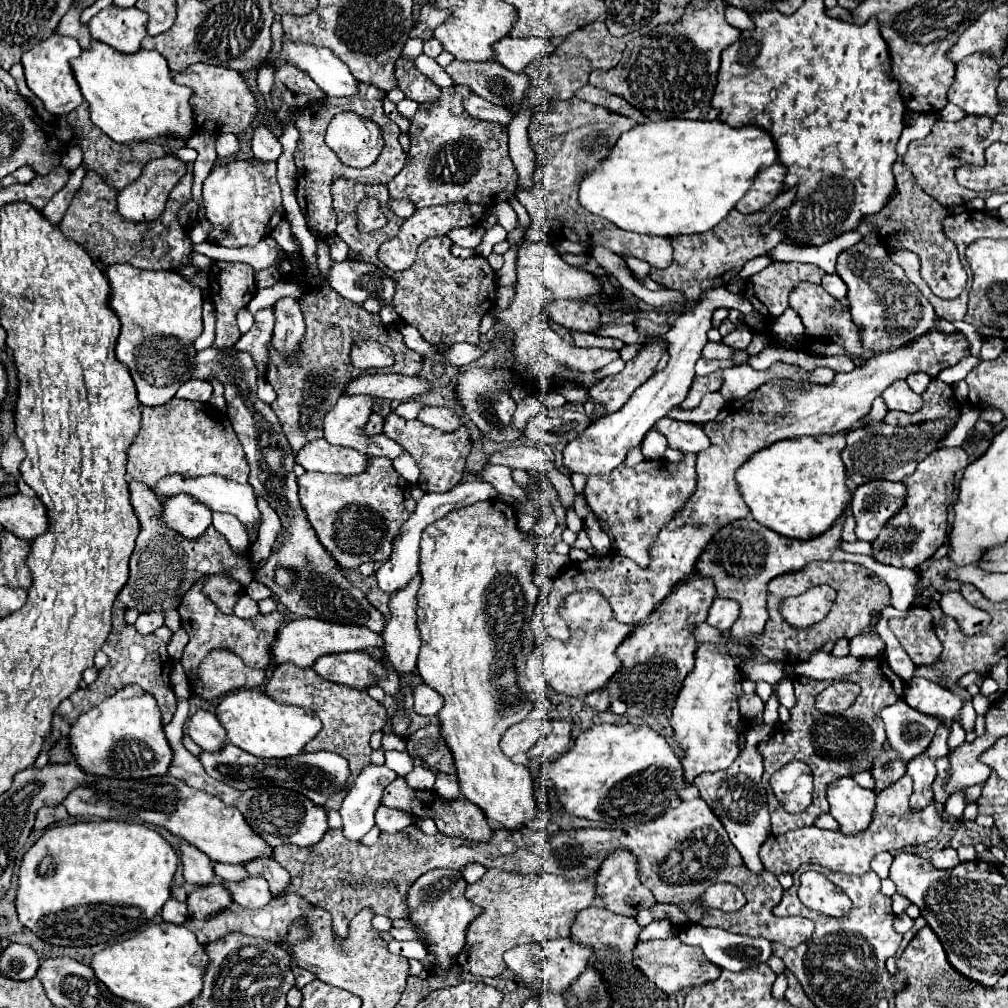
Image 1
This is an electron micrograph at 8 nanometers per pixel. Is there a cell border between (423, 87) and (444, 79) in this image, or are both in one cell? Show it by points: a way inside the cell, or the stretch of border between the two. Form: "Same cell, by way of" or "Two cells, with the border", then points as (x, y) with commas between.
Two cells, with the border (415, 60), (414, 62), (416, 64), (417, 70), (420, 70), (420, 72), (424, 74), (425, 77), (430, 78), (432, 82), (435, 82), (442, 89)

